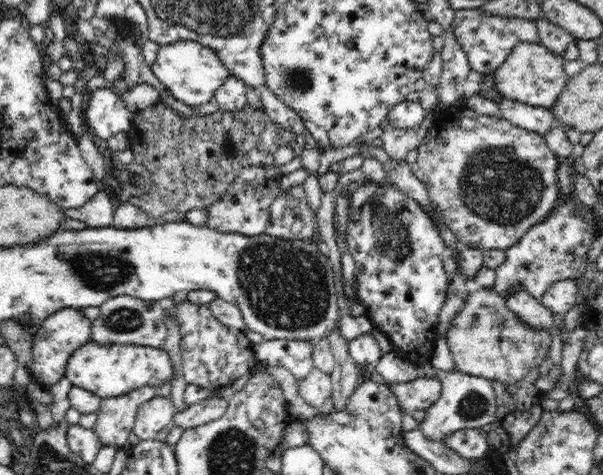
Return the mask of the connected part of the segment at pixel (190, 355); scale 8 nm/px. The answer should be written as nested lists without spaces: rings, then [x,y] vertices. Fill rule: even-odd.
[[[181,295],[176,296],[174,299],[173,307],[167,310],[167,314],[174,312],[180,324],[182,368],[185,381],[188,384],[194,384],[209,391],[219,391],[221,388],[231,386],[235,380],[242,376],[253,374],[253,371],[257,369],[258,365],[254,359],[253,344],[247,339],[245,331],[221,324],[212,315],[206,304],[195,306],[187,302]]]

